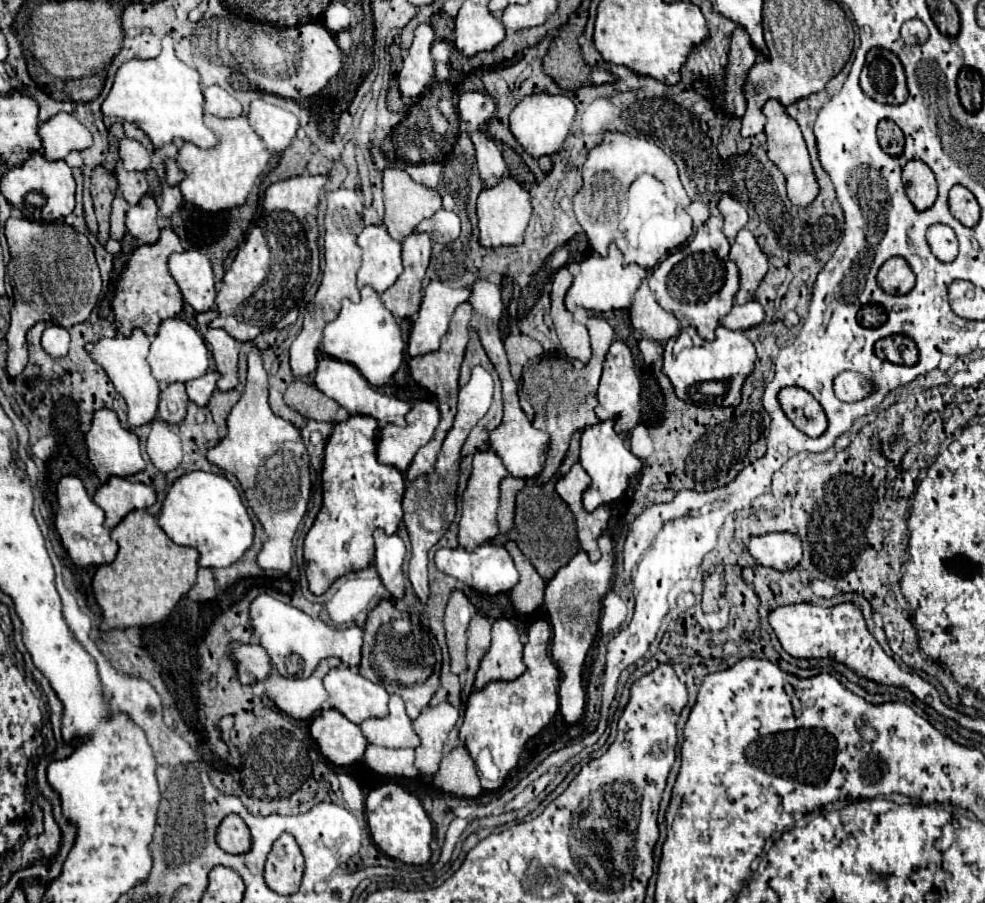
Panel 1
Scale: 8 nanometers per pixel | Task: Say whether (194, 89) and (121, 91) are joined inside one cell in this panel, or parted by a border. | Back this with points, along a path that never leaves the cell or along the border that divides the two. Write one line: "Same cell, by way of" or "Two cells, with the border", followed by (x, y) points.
Same cell, by way of (158, 87)

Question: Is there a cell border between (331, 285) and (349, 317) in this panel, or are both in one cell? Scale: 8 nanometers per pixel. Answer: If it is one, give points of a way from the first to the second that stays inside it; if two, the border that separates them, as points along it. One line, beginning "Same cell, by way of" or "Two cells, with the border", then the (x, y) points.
Two cells, with the border (320, 351), (325, 327), (338, 317), (342, 309), (342, 302), (345, 299), (358, 303), (358, 300), (360, 300), (360, 290)

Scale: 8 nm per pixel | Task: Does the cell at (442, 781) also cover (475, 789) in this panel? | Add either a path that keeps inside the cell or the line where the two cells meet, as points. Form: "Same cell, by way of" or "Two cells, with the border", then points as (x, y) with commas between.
Same cell, by way of (459, 781)

